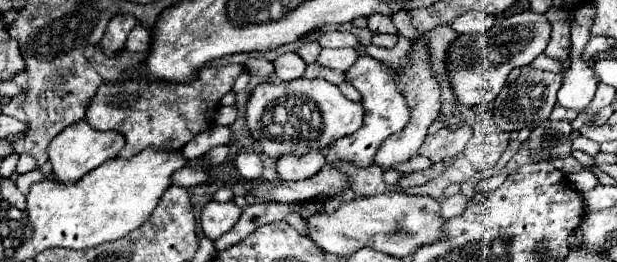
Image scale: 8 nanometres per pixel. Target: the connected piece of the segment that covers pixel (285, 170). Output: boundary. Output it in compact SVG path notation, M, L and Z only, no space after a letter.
M309 151L301 157L285 155L277 159L277 175L281 181L301 181L315 175L323 165L325 157L321 151Z

